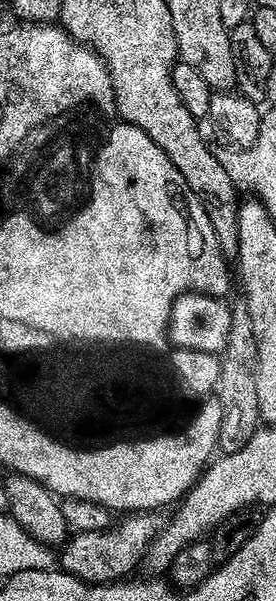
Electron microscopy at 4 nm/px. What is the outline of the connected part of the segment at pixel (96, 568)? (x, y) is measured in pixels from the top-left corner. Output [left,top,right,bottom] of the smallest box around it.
[57,512,164,582]

